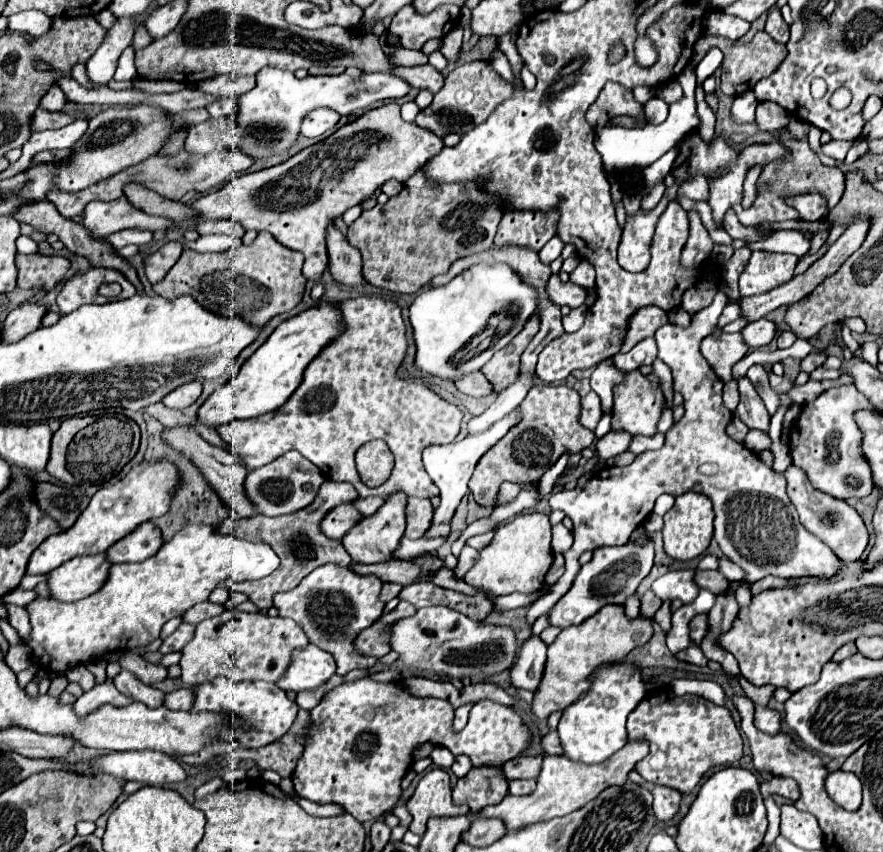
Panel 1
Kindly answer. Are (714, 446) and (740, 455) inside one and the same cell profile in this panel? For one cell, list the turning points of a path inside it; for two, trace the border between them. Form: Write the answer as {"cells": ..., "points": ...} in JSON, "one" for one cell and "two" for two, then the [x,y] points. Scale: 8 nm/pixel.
{"cells":"one","points":[[726,456]]}

